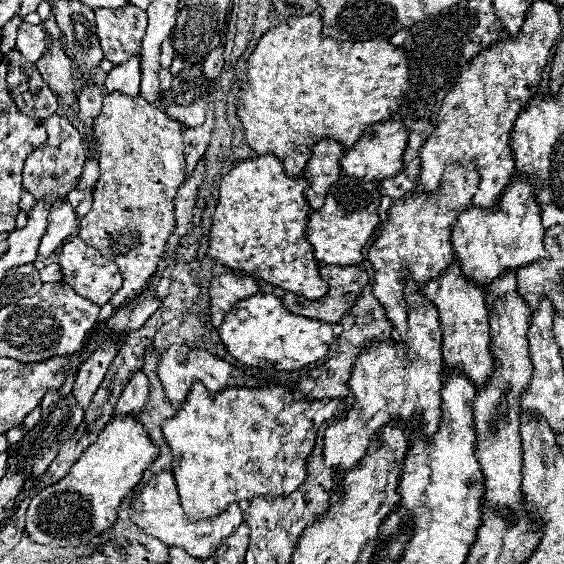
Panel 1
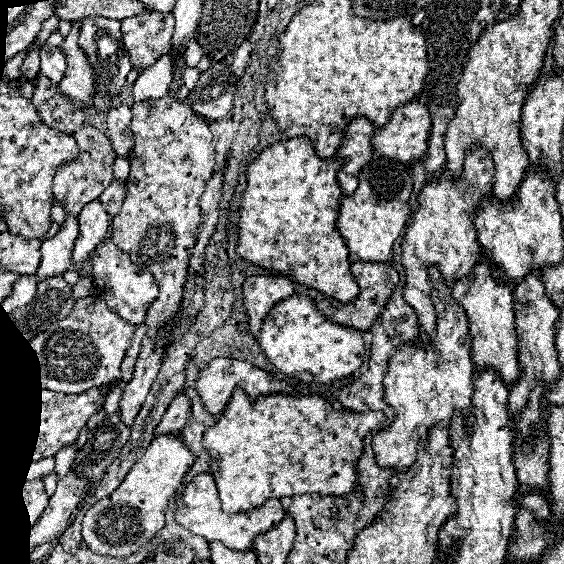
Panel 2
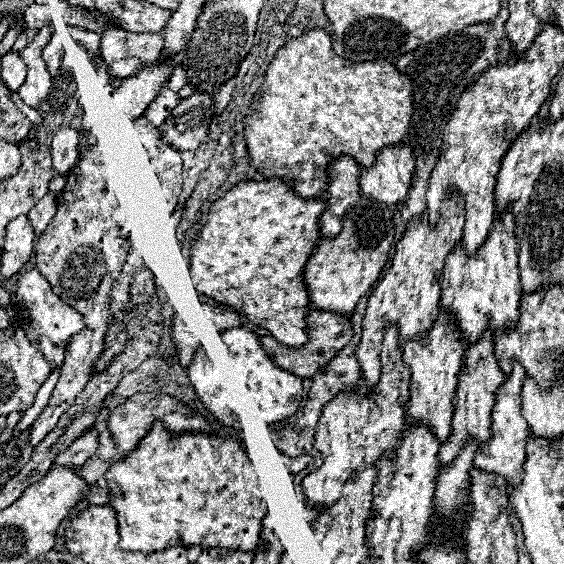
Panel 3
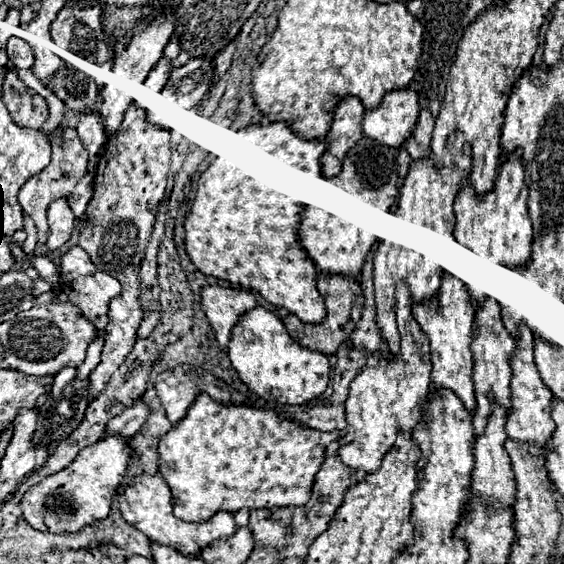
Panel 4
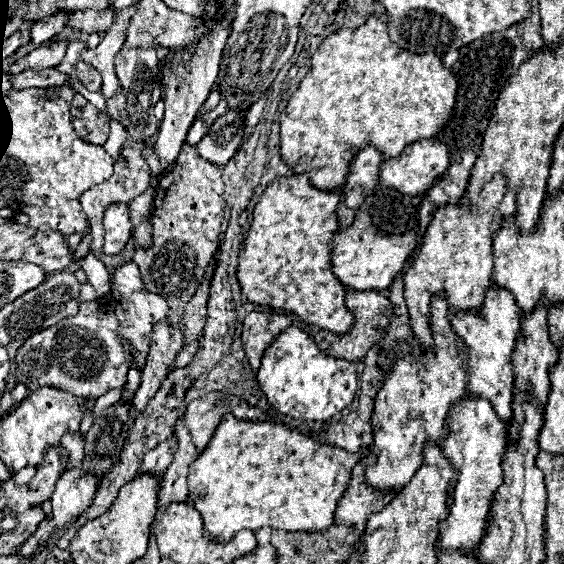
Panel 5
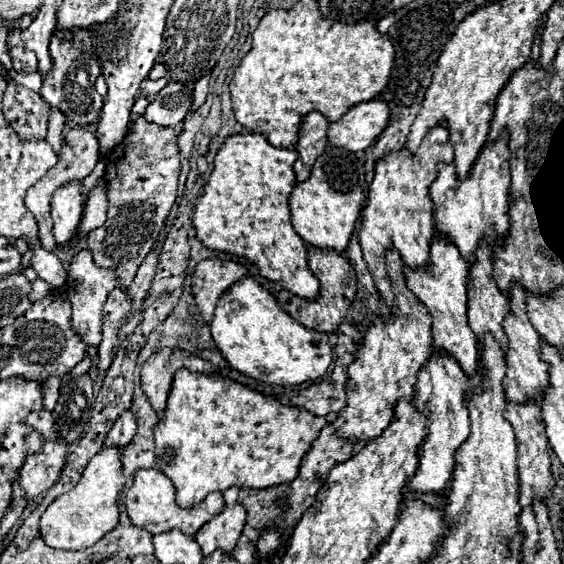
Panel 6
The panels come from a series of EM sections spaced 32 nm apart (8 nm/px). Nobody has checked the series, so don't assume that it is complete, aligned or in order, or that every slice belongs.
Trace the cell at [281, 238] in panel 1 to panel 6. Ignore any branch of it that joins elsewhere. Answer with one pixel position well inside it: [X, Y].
[246, 207]

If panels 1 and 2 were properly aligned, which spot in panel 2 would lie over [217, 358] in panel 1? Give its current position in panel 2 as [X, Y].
[260, 367]

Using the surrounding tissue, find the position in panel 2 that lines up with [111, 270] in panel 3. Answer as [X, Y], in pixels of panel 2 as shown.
[183, 237]

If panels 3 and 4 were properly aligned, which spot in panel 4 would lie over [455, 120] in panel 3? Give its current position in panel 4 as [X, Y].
[458, 68]

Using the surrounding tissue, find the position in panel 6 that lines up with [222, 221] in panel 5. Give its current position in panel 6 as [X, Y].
[182, 171]

